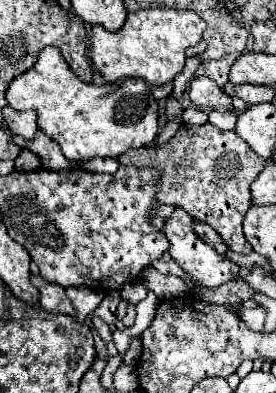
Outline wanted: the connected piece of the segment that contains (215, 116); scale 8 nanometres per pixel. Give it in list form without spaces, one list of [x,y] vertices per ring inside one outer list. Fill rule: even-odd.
[[[210,113],[210,123],[220,127],[220,129],[234,129],[236,127],[236,113]]]

